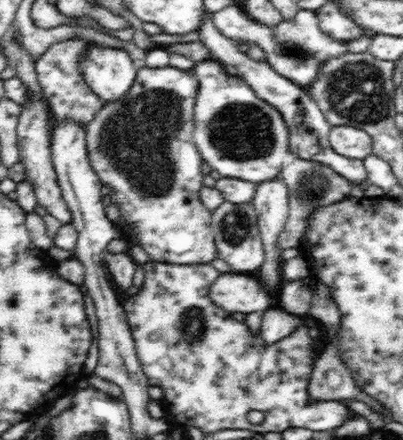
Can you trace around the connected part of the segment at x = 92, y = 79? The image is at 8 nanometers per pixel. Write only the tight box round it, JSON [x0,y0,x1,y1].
[83,47,138,103]

